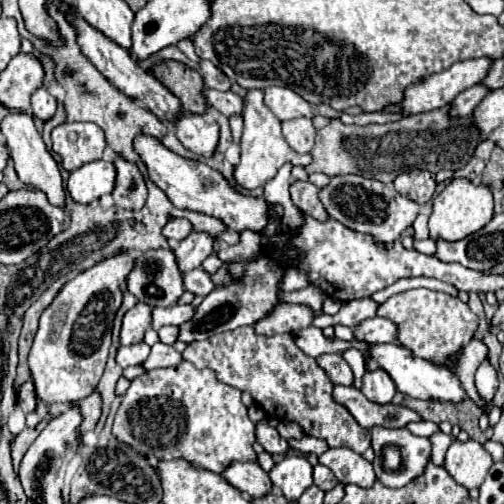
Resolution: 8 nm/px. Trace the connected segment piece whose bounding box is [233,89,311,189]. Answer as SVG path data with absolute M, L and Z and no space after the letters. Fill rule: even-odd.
M251 89L247 93L245 99L245 109L243 109L243 117L245 117L245 129L243 129L243 137L241 137L241 163L235 167L233 175L235 181L245 187L245 189L255 189L261 187L263 183L267 183L269 179L273 179L279 171L279 167L283 163L291 163L291 165L309 165L311 155L305 153L295 153L289 143L285 141L283 133L281 133L281 121L265 107L263 103L263 91L261 89Z

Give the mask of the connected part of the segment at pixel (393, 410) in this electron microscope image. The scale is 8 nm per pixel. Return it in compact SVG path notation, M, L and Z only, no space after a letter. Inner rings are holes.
M333 385L333 399L335 403L343 405L353 417L355 421L365 427L371 429L373 425L381 425L381 427L405 427L411 421L419 421L421 417L401 405L373 405L359 389L355 387L345 387L345 385Z

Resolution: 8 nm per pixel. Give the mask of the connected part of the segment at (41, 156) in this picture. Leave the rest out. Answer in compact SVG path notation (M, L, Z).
M13 113L13 115L7 115L1 123L1 135L5 137L5 143L9 147L9 153L15 161L15 171L19 175L19 179L27 185L33 185L37 189L41 189L49 201L57 207L63 207L63 201L65 201L65 191L63 191L63 183L61 183L61 175L59 175L59 165L57 161L53 159L53 155L47 151L35 123L33 123L33 117L27 115L27 113Z

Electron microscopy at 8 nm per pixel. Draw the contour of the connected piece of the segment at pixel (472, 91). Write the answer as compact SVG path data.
M473 85L459 93L451 103L449 103L449 117L469 117L475 109L475 105L489 93L485 85Z

